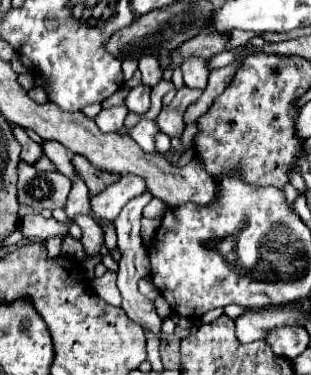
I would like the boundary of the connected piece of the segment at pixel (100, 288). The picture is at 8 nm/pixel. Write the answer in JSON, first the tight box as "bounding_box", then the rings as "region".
{"bounding_box":[90,271,122,305],"region":[[[108,271],[104,277],[98,277],[90,283],[90,287],[94,289],[94,293],[98,297],[102,297],[104,301],[108,301],[110,305],[120,305],[122,303],[122,297],[120,297],[120,291],[116,287],[116,271]]]}

